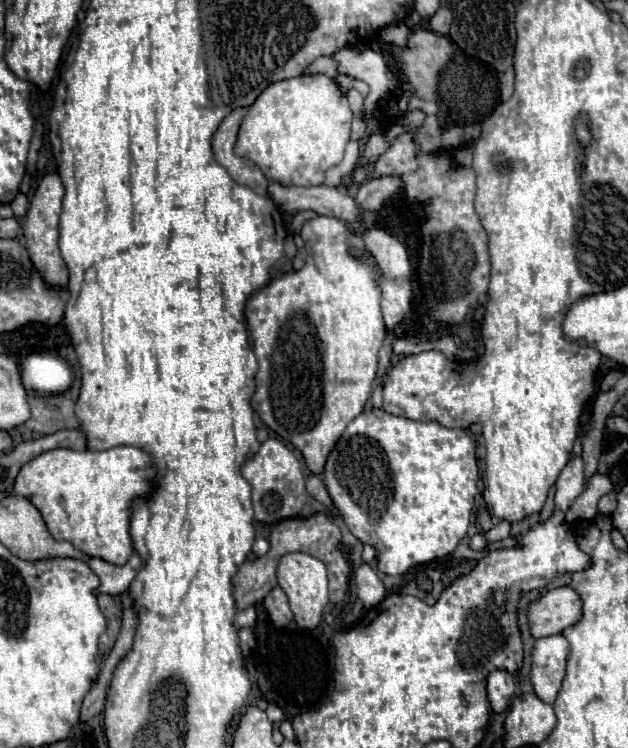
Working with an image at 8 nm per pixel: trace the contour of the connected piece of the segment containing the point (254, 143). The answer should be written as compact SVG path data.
M306 74L270 84L248 108L236 152L258 164L262 174L282 186L318 186L326 170L338 166L350 140L352 110L340 86L324 74Z

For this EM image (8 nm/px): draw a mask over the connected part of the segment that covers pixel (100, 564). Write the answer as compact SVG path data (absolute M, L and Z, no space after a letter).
M132 554L124 566L108 564L102 558L88 558L88 566L100 580L100 586L96 588L96 592L116 596L116 594L122 594L128 590L130 582L134 580L136 572L140 570L140 556Z

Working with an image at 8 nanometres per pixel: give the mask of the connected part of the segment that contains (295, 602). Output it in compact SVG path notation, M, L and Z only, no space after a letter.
M290 554L280 560L276 576L278 576L278 586L286 592L288 600L290 600L290 608L294 612L296 624L300 628L316 628L322 618L322 610L328 604L326 566L310 554Z

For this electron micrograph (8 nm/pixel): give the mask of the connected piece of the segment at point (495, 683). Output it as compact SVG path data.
M494 670L488 676L486 688L488 688L488 700L490 700L490 706L492 706L492 712L494 714L506 712L510 698L514 694L514 688L516 688L514 678L506 670Z

